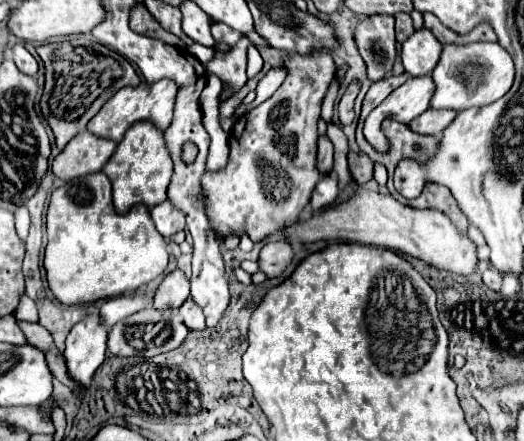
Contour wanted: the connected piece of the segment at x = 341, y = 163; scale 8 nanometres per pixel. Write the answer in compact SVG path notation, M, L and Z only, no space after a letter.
M333 121L327 123L327 135L329 135L329 139L335 145L335 165L333 165L333 171L339 177L339 187L343 187L347 181L351 181L351 173L347 169L347 151L349 151L347 137L341 131L341 127L337 123L333 123Z

